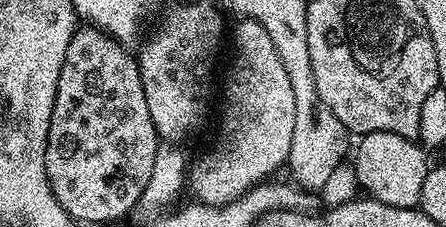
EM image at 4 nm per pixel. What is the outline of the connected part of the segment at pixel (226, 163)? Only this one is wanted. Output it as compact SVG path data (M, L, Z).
M239 18L234 21L235 29L230 29L229 44L235 47L235 57L231 60L231 69L227 72L227 81L223 84L223 113L219 116L219 133L215 136L215 145L212 146L208 152L200 154L196 160L192 159L189 164L189 171L185 176L185 184L191 192L203 204L212 204L213 207L219 208L222 206L229 206L234 200L240 200L251 188L257 187L264 183L268 178L274 174L278 168L282 169L289 158L289 146L293 146L293 121L297 114L297 101L293 98L293 82L289 82L289 74L285 70L285 62L281 62L281 54L277 54L277 46L273 46L273 38L269 38L269 33L265 30L265 26L261 26L261 22L256 20L248 20L246 18Z

